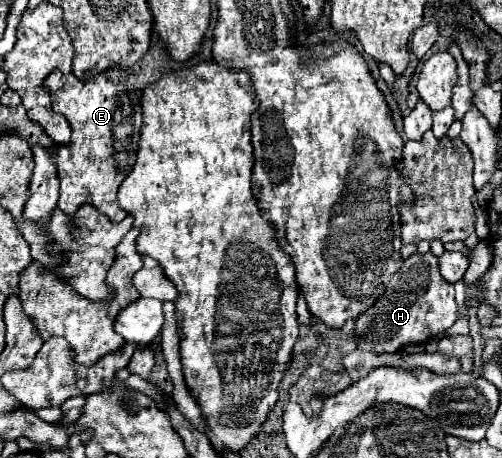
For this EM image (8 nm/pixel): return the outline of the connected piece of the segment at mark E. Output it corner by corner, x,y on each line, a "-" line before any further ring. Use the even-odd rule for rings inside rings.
115,68
89,82
77,80
73,74
61,74
53,70
45,86
51,90
53,110
63,114
71,124
71,144
59,150
57,160
57,174
61,180
61,194
59,194
59,208
73,216
79,206
91,204
99,212
107,214
111,222
121,222
127,212
117,204
117,188
131,172
137,154
137,140
141,130
141,108
133,70
-
69,156
67,160
61,160

